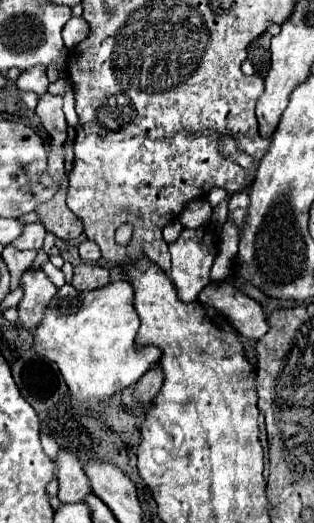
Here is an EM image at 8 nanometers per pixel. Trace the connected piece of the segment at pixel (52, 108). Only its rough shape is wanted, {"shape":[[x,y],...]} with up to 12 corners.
{"shape":[[47,92],[35,112],[53,144],[67,140],[63,98]]}

